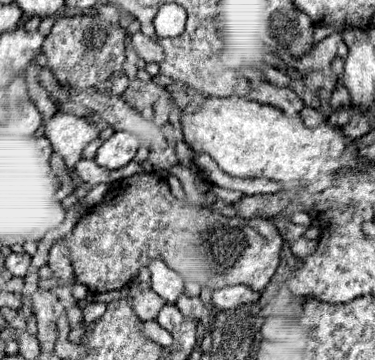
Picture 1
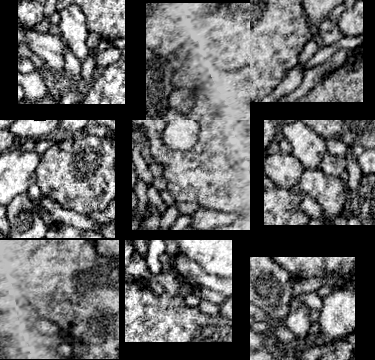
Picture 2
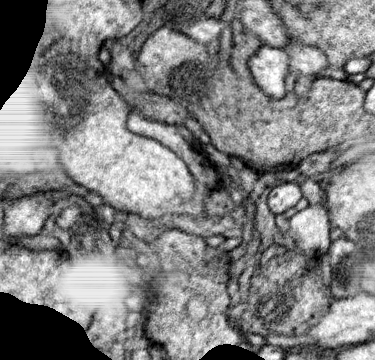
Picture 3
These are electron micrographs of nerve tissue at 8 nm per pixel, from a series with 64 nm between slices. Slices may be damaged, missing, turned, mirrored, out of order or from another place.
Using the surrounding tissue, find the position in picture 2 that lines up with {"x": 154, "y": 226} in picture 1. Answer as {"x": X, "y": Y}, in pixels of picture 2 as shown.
{"x": 137, "y": 330}

